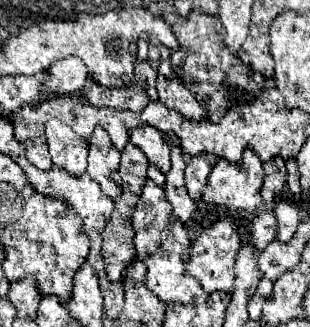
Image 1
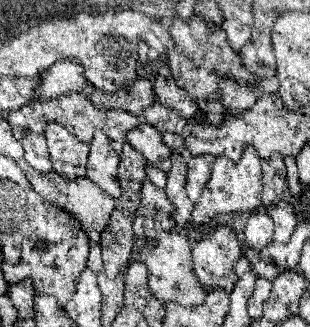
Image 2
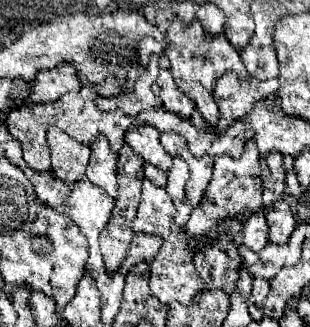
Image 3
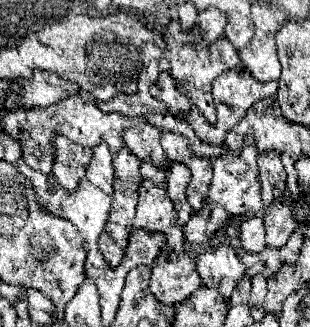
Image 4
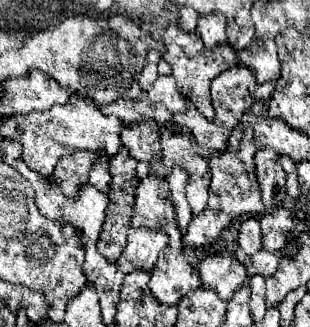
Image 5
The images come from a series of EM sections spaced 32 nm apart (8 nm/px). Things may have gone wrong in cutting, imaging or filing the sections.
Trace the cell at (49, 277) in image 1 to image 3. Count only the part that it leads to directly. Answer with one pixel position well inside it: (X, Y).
(39, 246)

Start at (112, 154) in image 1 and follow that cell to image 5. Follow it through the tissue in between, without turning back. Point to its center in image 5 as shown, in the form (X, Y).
(100, 176)

